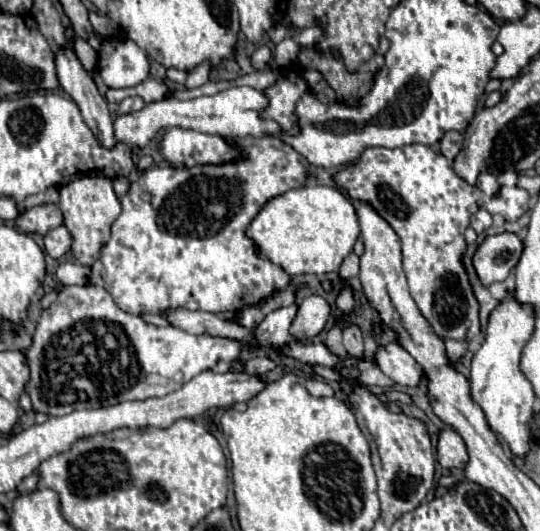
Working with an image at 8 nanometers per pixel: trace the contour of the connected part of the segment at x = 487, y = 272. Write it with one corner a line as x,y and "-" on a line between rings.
515,233
485,237
473,255
473,267
479,281
489,287
495,281
507,279
521,257
521,249
523,243

